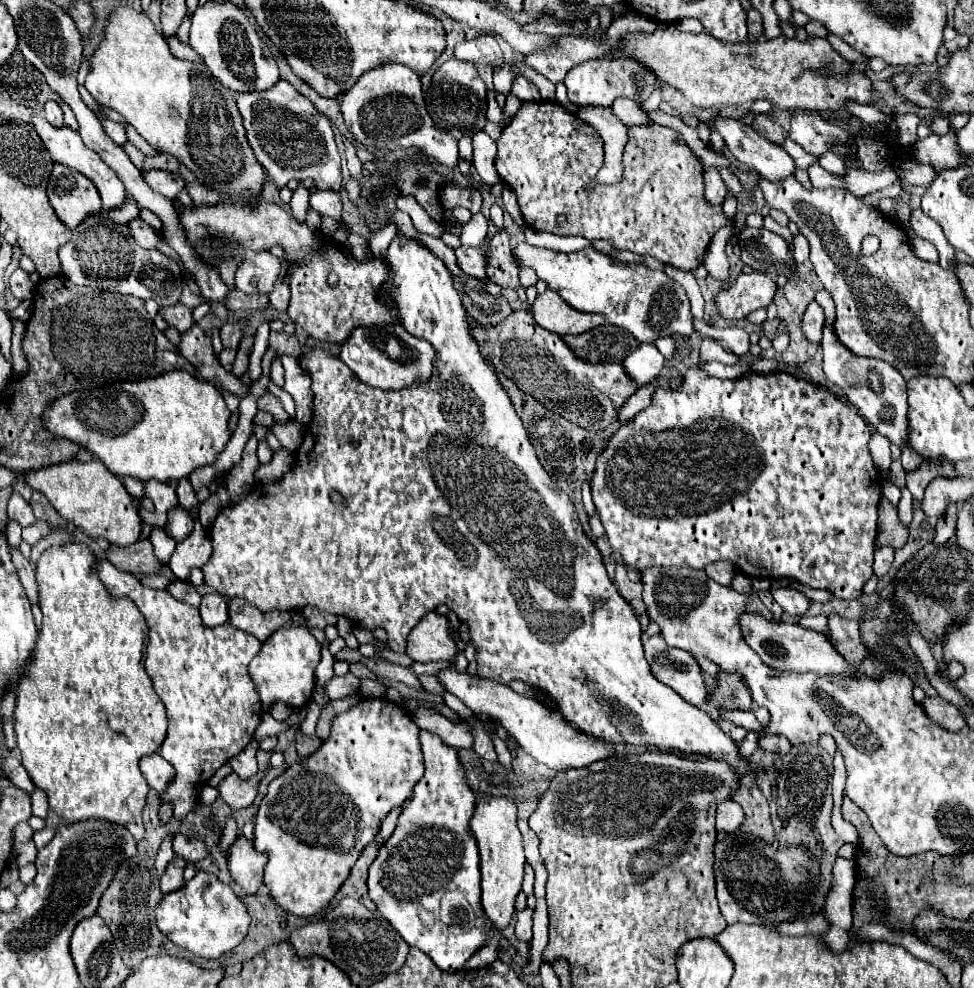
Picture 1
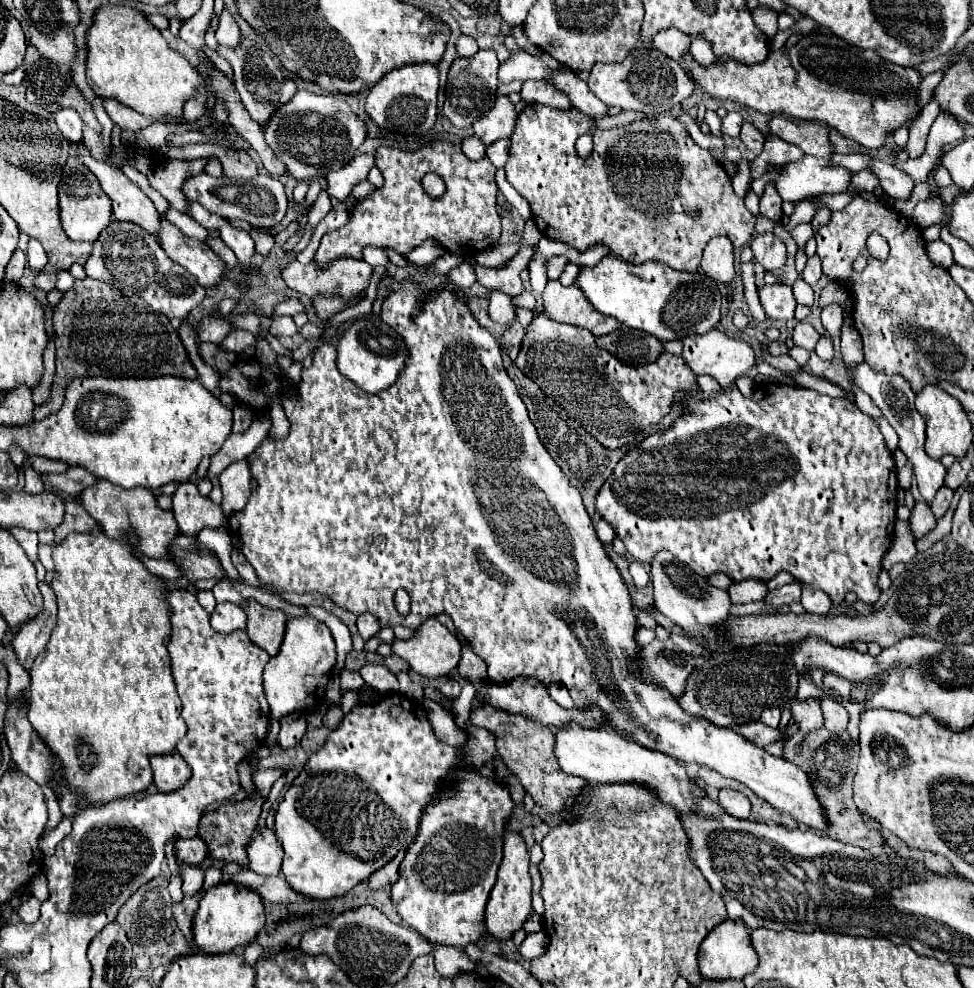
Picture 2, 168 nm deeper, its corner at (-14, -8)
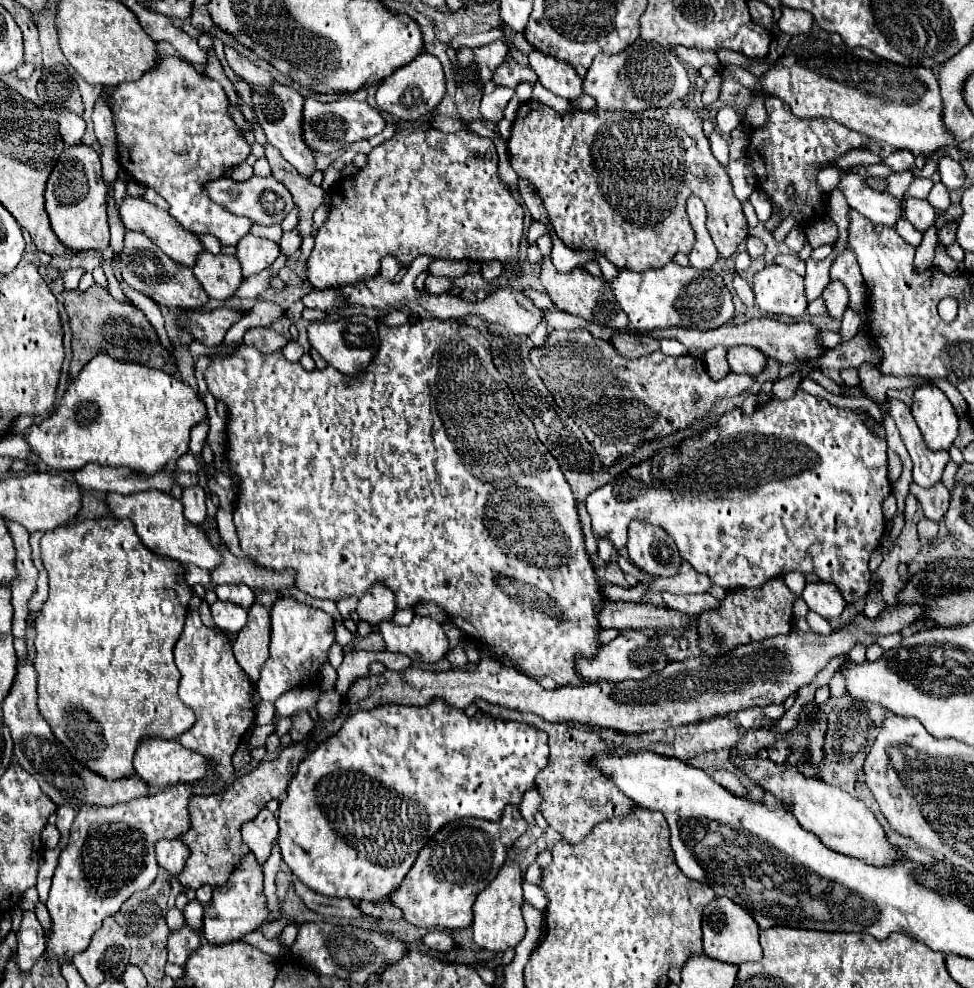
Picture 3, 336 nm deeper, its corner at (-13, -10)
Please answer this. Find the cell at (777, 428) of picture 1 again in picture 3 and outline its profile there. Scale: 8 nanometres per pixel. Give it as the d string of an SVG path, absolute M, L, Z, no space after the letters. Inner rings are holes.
M798 389L792 399L778 401L774 397L762 401L752 415L744 415L740 407L734 407L726 411L710 429L704 433L684 439L678 445L672 447L662 447L656 455L652 455L646 461L640 461L638 465L632 465L630 469L618 473L610 483L604 487L596 489L586 497L586 509L592 517L592 529L596 537L608 537L614 547L620 551L626 547L626 535L628 535L628 525L632 519L642 519L642 523L654 523L654 527L662 527L676 543L680 557L690 563L698 573L708 575L716 585L724 589L744 589L744 587L760 587L772 577L780 577L788 571L798 571L798 573L814 573L820 581L824 583L834 583L844 597L846 603L856 603L858 599L866 597L870 591L870 569L868 561L870 555L876 551L880 545L880 537L884 535L886 519L882 513L882 503L884 499L892 493L890 481L888 481L888 455L886 455L886 441L876 437L872 427L864 423L858 411L844 409L832 405L824 397L814 397Z

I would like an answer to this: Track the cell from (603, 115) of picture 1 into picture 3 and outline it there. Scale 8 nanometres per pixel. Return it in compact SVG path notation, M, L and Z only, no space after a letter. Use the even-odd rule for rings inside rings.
M532 51L530 67L538 75L538 81L554 95L564 97L568 101L576 101L584 95L582 79L574 71L574 67L570 67L568 63L554 59L550 55L544 55L540 51Z

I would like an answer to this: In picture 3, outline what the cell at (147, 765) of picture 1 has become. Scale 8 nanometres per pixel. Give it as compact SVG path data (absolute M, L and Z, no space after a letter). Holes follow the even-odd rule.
M146 739L138 749L134 757L134 769L136 773L148 783L156 787L168 787L176 783L188 783L198 781L206 775L206 759L190 749L184 749L176 739L164 741L164 739Z

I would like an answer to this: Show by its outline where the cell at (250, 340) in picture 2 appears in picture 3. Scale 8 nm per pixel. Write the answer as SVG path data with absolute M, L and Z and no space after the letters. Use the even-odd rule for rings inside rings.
M252 327L246 331L246 337L244 337L244 343L250 345L250 347L256 347L258 351L262 353L276 353L280 347L284 347L288 341L278 335L276 331L272 329L266 329L266 327Z

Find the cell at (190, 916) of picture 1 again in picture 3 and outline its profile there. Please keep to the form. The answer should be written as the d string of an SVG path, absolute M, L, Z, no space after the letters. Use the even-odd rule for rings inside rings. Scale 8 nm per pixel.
M250 853L232 873L228 883L222 887L216 887L212 891L212 899L208 905L204 905L204 925L202 925L202 937L210 945L226 945L232 941L240 941L244 935L258 929L264 921L268 921L268 909L266 909L266 897L262 893L262 877L260 867Z

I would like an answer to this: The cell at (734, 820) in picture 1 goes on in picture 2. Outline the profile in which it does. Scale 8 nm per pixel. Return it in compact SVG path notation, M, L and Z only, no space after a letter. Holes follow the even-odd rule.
M723 787L723 789L719 791L719 803L721 803L731 815L735 815L735 817L747 817L747 819L749 819L751 803L749 803L747 795L743 795L741 791Z

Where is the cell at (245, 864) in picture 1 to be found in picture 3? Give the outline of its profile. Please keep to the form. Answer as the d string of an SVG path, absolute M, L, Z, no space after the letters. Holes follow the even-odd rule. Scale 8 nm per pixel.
M264 807L258 817L242 827L242 839L258 859L258 863L266 863L270 857L272 847L278 841L278 821L276 817Z

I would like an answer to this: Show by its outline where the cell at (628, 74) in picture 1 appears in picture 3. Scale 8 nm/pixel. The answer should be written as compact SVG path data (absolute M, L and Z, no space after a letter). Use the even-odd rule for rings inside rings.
M642 39L632 43L620 55L596 55L584 77L586 95L594 97L598 107L606 111L644 111L650 107L666 109L676 101L682 101L688 95L688 89L690 79L678 57L662 45L646 43Z

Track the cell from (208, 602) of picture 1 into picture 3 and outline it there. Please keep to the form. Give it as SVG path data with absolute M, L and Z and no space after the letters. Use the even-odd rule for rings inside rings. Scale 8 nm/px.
M216 601L214 605L210 605L210 611L214 617L214 625L226 633L238 633L248 619L242 607L226 601Z

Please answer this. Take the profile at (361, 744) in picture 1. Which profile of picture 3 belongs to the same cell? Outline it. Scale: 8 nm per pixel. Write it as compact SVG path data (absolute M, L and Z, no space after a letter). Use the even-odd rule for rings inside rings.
M436 699L428 703L426 707L382 705L382 707L374 707L372 711L356 711L354 715L348 717L348 721L342 725L342 729L336 735L316 745L308 753L308 757L298 765L298 771L288 785L286 799L280 803L280 809L278 809L278 823L280 823L278 845L282 849L282 859L306 887L310 887L312 891L318 891L320 895L348 897L354 901L362 901L362 899L380 901L388 897L400 885L400 881L406 877L412 863L416 861L418 851L444 823L450 823L462 817L498 821L502 815L502 809L508 803L518 805L524 791L534 787L534 777L546 767L546 763L548 763L548 737L546 733L538 731L534 725L526 725L518 721L496 721L480 711L474 717L468 717L462 709L450 707L442 699Z

